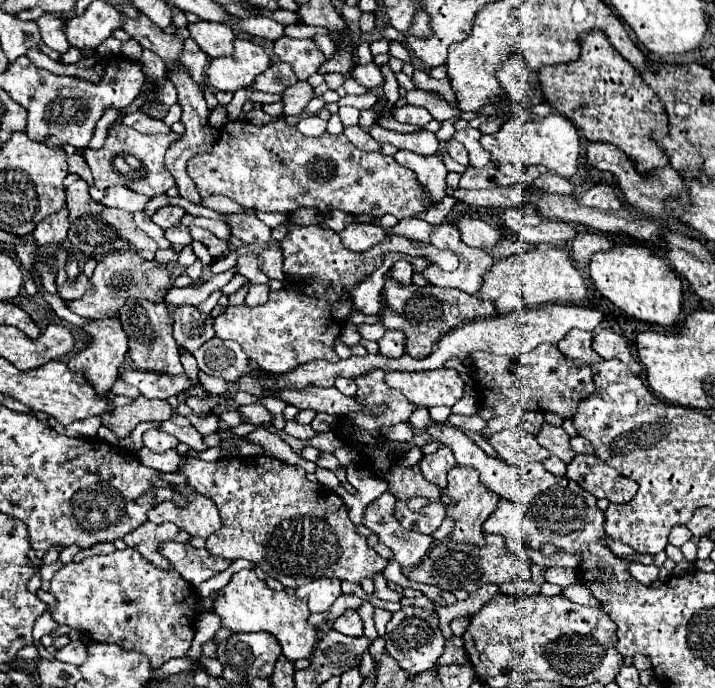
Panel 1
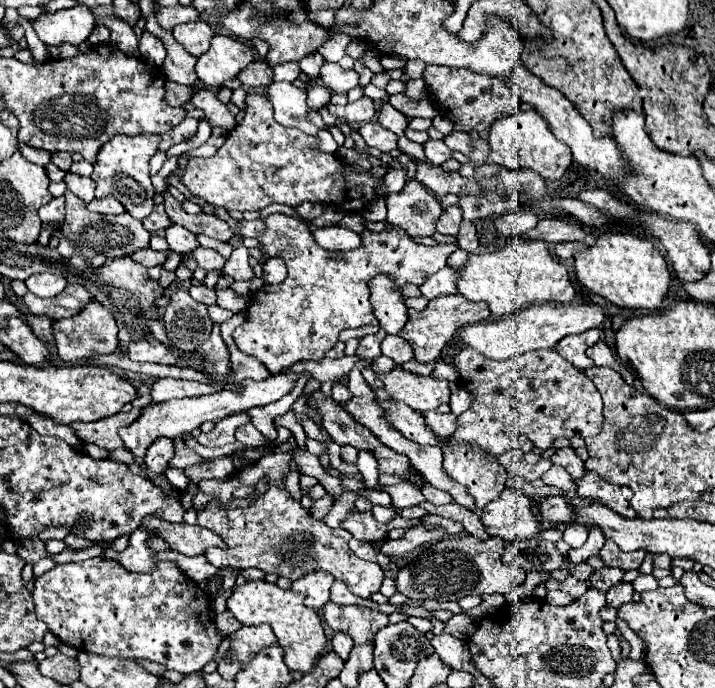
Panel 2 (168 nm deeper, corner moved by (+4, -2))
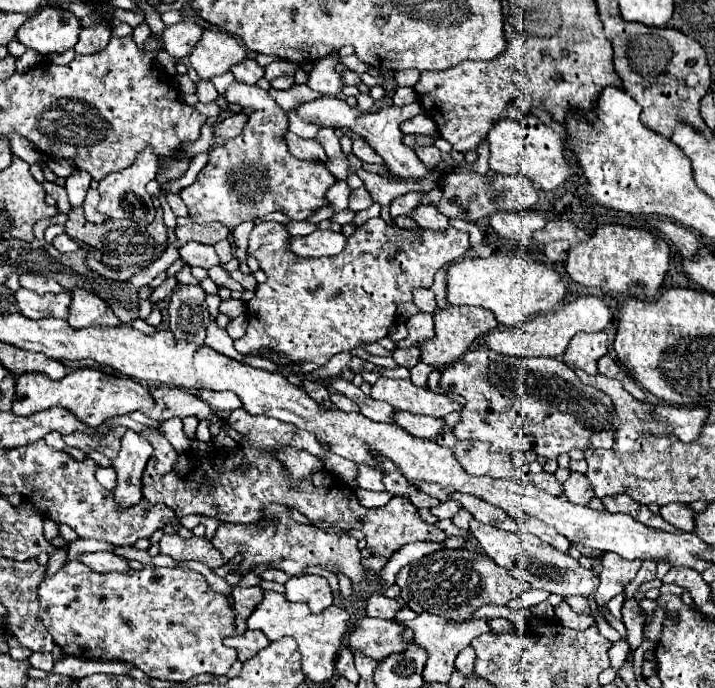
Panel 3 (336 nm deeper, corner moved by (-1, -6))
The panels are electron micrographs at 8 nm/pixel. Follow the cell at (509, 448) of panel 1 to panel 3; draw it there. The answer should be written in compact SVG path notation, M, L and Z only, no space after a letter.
M541 472L541 474L525 474L525 476L527 476L535 486L547 490L547 492L553 494L553 496L561 496L561 494L563 494L563 488L561 488L561 484L557 482L557 478L555 478L553 474Z

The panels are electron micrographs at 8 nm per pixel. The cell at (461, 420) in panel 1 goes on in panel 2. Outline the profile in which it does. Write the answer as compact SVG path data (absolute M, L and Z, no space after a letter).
M432 410L432 412L424 414L424 420L442 438L452 438L452 434L456 430L456 424L458 424L456 414L452 414L452 412L450 414L438 414L438 412Z

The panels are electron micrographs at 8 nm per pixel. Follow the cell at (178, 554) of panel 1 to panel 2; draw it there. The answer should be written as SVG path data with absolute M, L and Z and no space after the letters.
M132 532L130 536L130 544L124 552L114 552L114 550L104 550L104 558L114 558L120 560L124 564L124 568L132 570L132 572L152 572L154 566L158 564L156 560L156 552L148 546L150 534L148 532Z

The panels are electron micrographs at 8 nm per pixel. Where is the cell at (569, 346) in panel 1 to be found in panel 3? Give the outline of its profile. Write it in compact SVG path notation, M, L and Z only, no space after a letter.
M577 334L569 342L569 348L563 356L565 364L585 370L587 374L597 374L597 362L607 354L607 334Z

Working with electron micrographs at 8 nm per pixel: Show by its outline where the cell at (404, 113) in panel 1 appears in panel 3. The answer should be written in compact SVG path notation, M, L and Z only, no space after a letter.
M417 114L411 120L407 120L405 124L401 124L401 132L403 134L435 134L437 126L429 116Z

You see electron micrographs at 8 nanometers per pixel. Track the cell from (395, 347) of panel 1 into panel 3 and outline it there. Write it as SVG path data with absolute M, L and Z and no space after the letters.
M397 348L393 352L393 360L405 368L413 368L419 362L419 356L421 356L419 348Z

